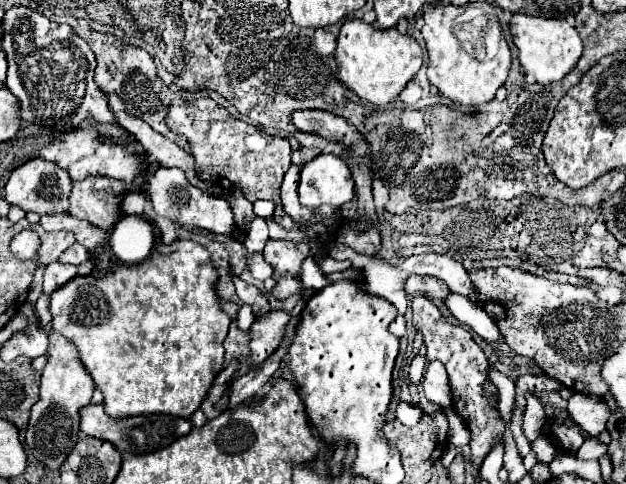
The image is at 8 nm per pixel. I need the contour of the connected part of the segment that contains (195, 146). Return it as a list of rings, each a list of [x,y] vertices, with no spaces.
[[[200,97],[200,99],[192,99],[192,101],[184,101],[180,105],[172,105],[170,107],[170,113],[166,117],[166,125],[176,133],[176,135],[182,135],[188,145],[190,145],[190,151],[196,159],[196,173],[200,175],[202,173],[202,179],[204,179],[204,171],[212,173],[218,181],[228,181],[232,187],[238,187],[246,199],[251,203],[258,199],[272,199],[276,201],[276,209],[274,212],[274,218],[276,222],[286,229],[294,229],[294,221],[284,213],[280,198],[280,188],[282,185],[282,179],[284,179],[284,173],[288,171],[290,167],[290,143],[288,139],[282,139],[278,135],[268,135],[266,131],[260,131],[256,127],[252,127],[250,123],[244,123],[244,121],[238,121],[234,119],[224,107],[220,107],[216,101],[208,99],[208,97]]]

